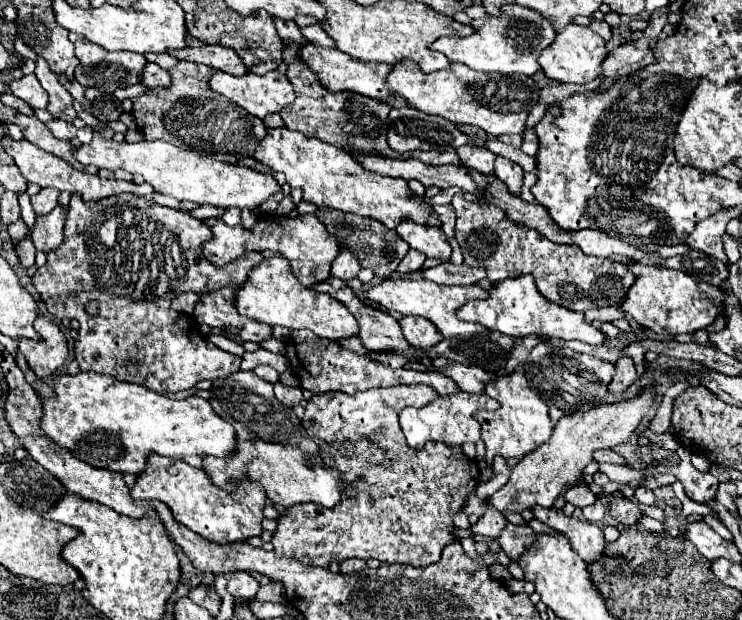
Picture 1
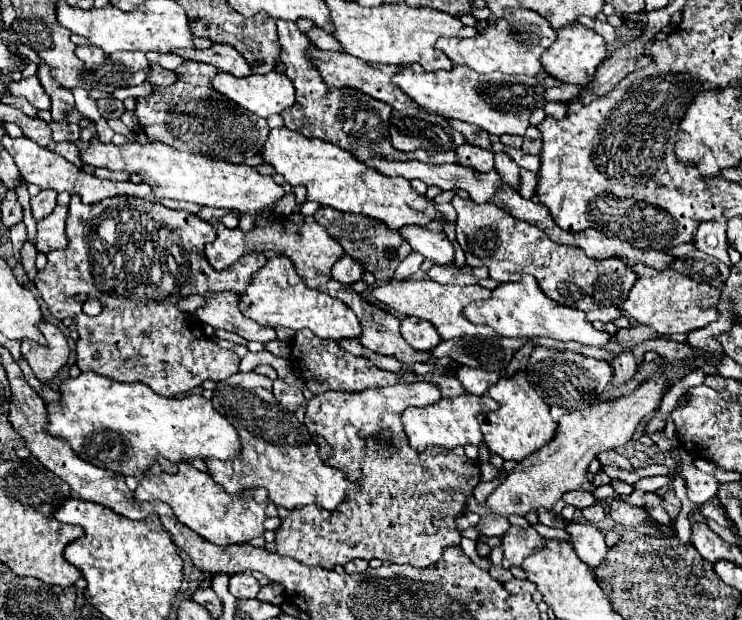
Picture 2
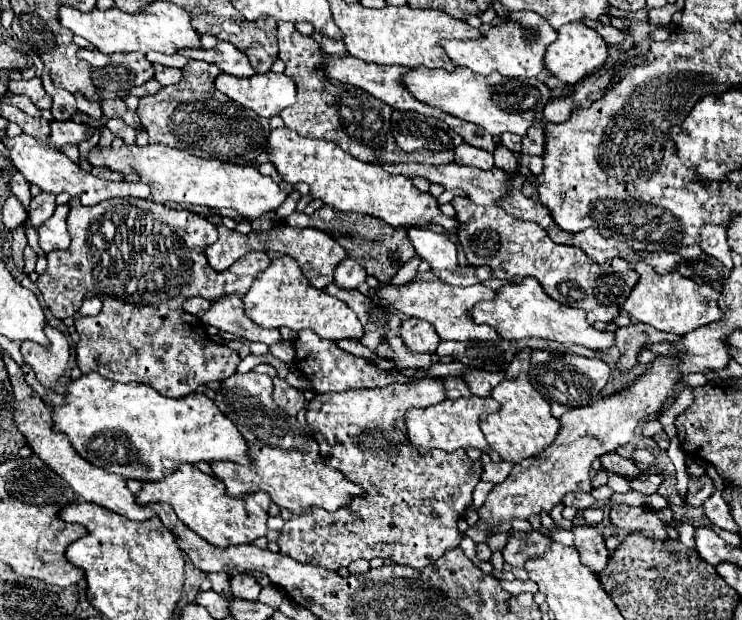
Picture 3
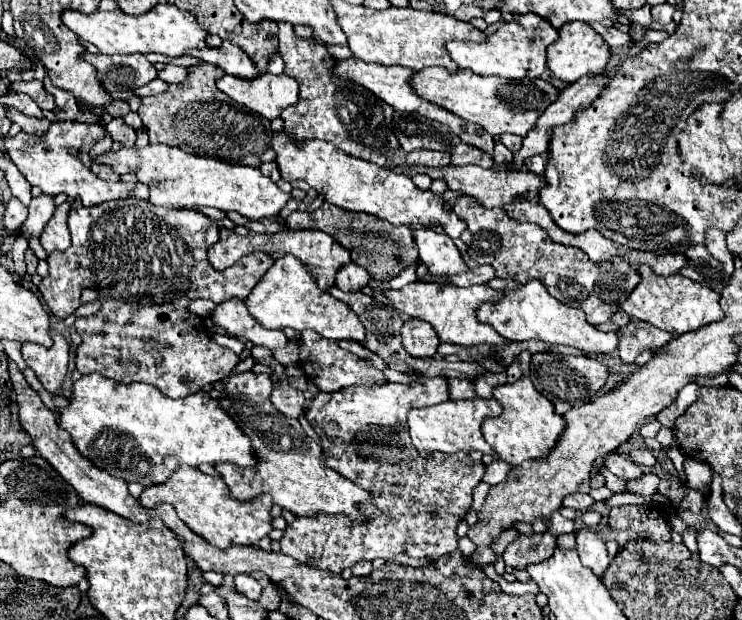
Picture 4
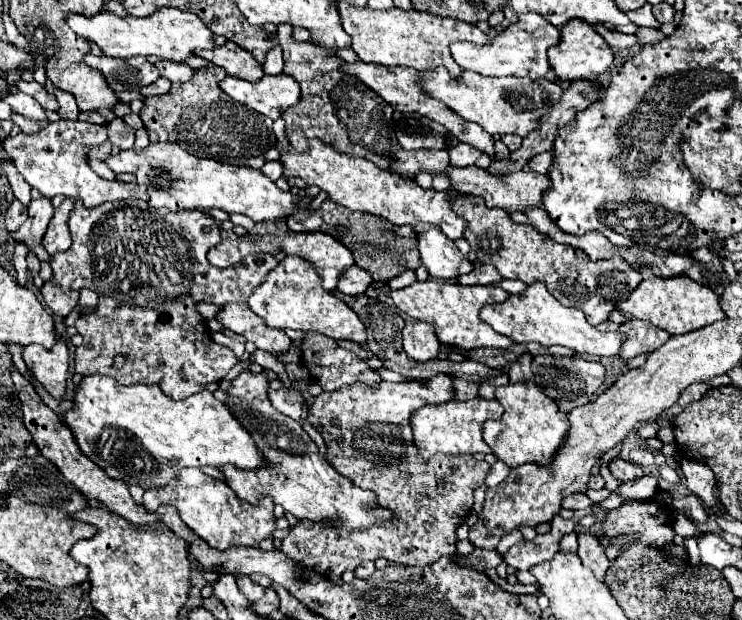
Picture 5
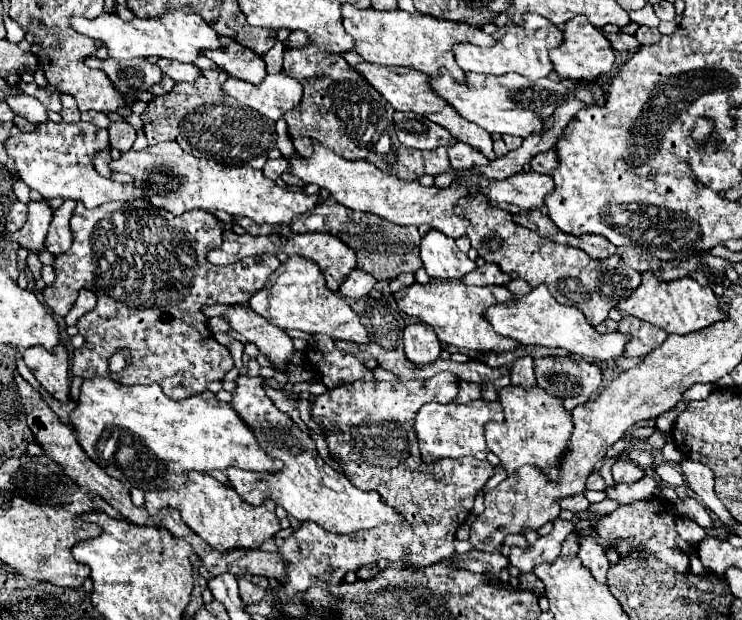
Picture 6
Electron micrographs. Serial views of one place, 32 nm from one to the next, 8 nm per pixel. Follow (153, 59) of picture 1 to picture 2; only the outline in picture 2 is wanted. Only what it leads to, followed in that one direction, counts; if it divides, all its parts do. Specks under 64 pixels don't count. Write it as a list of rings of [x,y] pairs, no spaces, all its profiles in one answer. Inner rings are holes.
[[[148,52],[146,57],[150,63],[160,64],[163,68],[174,70],[186,60],[174,53]]]

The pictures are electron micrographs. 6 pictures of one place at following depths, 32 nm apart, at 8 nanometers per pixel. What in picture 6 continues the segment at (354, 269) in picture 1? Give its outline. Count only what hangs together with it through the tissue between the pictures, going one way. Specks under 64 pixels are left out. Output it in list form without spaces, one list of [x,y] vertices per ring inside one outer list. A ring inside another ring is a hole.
[[[354,270],[348,280],[342,282],[340,286],[340,294],[350,298],[350,300],[362,300],[362,298],[368,298],[370,292],[374,290],[374,284],[376,284],[376,278],[362,272],[362,270]]]

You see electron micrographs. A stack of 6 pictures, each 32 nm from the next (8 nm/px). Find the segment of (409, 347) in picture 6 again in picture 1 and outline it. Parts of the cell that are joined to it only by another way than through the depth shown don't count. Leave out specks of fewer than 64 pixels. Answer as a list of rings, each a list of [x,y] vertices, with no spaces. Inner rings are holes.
[[[402,316],[400,318],[400,328],[402,328],[402,334],[408,340],[408,344],[412,344],[418,350],[428,350],[442,340],[438,328],[426,318]]]

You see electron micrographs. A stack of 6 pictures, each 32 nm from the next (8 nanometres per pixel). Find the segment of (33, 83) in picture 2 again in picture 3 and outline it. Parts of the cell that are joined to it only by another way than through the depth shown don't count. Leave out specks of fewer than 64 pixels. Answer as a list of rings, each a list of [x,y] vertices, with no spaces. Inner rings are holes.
[[[40,78],[10,82],[10,84],[8,84],[8,90],[10,90],[12,94],[24,94],[24,96],[28,96],[40,110],[50,110],[50,108],[52,108],[52,96],[46,94]]]

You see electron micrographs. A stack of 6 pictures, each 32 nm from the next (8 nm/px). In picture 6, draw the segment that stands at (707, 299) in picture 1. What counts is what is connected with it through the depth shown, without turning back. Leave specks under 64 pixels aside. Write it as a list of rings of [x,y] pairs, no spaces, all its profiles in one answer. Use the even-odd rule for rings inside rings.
[[[644,272],[642,274],[642,284],[632,292],[630,298],[620,302],[620,312],[636,316],[640,320],[646,320],[668,334],[690,334],[696,330],[702,330],[706,326],[712,326],[720,320],[726,320],[726,316],[718,308],[718,298],[714,292],[706,286],[700,286],[692,278],[682,278],[674,282],[662,282],[654,274]]]

